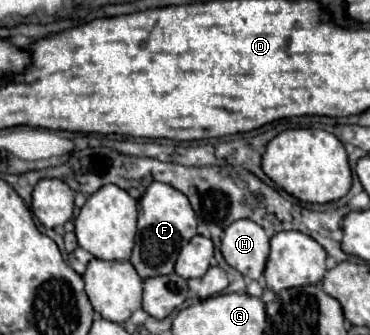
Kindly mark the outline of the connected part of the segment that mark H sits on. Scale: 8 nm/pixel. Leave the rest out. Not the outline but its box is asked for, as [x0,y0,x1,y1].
[224,220,270,280]

